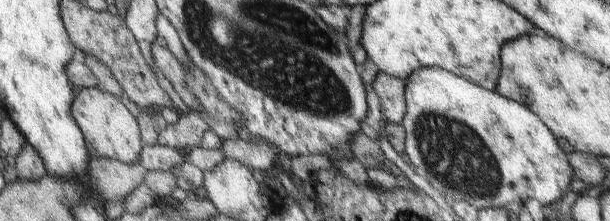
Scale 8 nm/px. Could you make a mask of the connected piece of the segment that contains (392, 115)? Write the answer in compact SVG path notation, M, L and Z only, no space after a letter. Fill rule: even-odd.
M378 72L373 80L373 89L384 118L388 123L400 125L405 118L405 81Z

